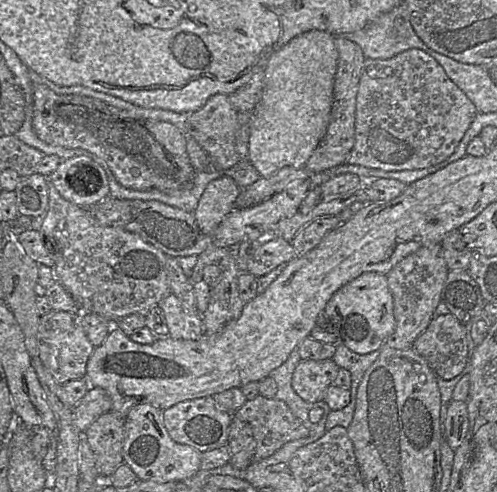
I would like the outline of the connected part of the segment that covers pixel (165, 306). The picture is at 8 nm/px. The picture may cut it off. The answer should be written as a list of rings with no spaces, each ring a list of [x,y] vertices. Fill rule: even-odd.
[[[169,292],[160,302],[168,335],[174,339],[198,340],[204,334],[203,320],[200,314],[189,314],[180,300]]]

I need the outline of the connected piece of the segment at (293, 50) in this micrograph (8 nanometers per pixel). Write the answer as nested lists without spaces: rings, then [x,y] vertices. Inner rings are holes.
[[[308,31],[274,52],[265,64],[264,88],[254,110],[247,154],[247,160],[260,176],[269,177],[286,166],[304,167],[325,135],[333,105],[334,80],[339,58],[336,41],[337,36],[328,32]]]

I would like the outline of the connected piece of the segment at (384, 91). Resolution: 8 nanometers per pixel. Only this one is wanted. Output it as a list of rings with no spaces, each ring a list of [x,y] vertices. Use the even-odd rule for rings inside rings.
[[[409,49],[390,59],[366,58],[356,96],[354,144],[347,158],[351,165],[378,168],[386,171],[423,169],[447,159],[456,149],[465,132],[470,127],[478,111],[465,93],[447,76],[442,66],[430,55],[420,49]]]

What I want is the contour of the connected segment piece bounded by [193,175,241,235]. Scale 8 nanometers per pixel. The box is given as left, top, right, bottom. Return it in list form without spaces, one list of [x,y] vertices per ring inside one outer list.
[[[222,175],[205,188],[195,210],[196,223],[204,234],[211,235],[224,218],[235,208],[241,188],[235,180]]]

